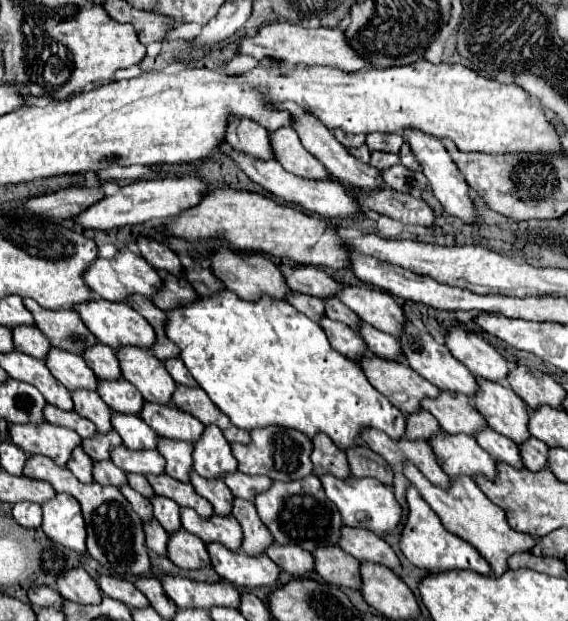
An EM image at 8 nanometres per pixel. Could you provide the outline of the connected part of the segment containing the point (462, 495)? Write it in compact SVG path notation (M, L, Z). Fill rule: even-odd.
M404 466L404 476L412 484L416 484L416 490L428 502L428 506L438 514L438 518L442 520L442 524L448 532L456 534L458 538L464 538L468 544L472 544L476 550L480 550L482 558L492 566L494 576L502 576L508 570L508 558L512 554L530 552L532 546L536 544L530 534L522 534L522 532L516 532L514 528L510 528L506 514L486 498L486 494L480 490L480 486L472 478L458 478L458 482L454 482L454 478L452 478L450 490L442 490L442 488L430 484L422 476L422 472L416 470L416 466Z

